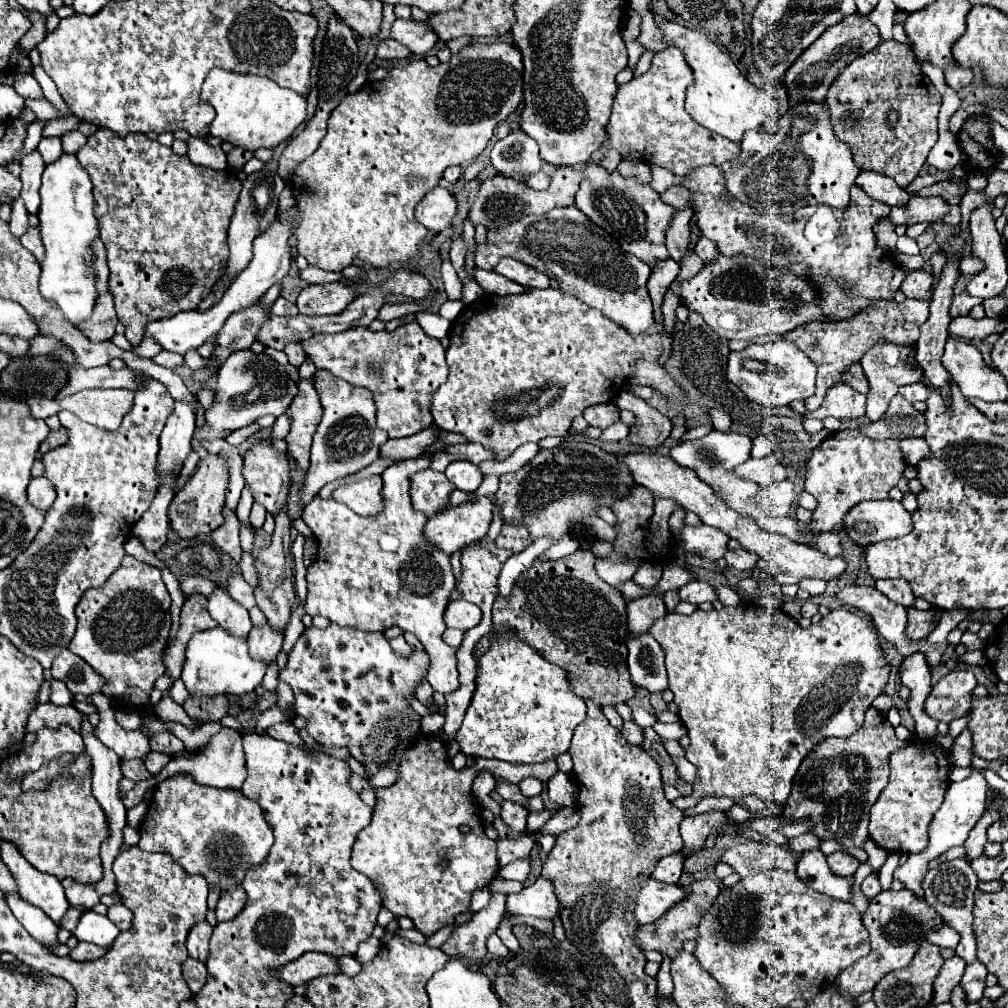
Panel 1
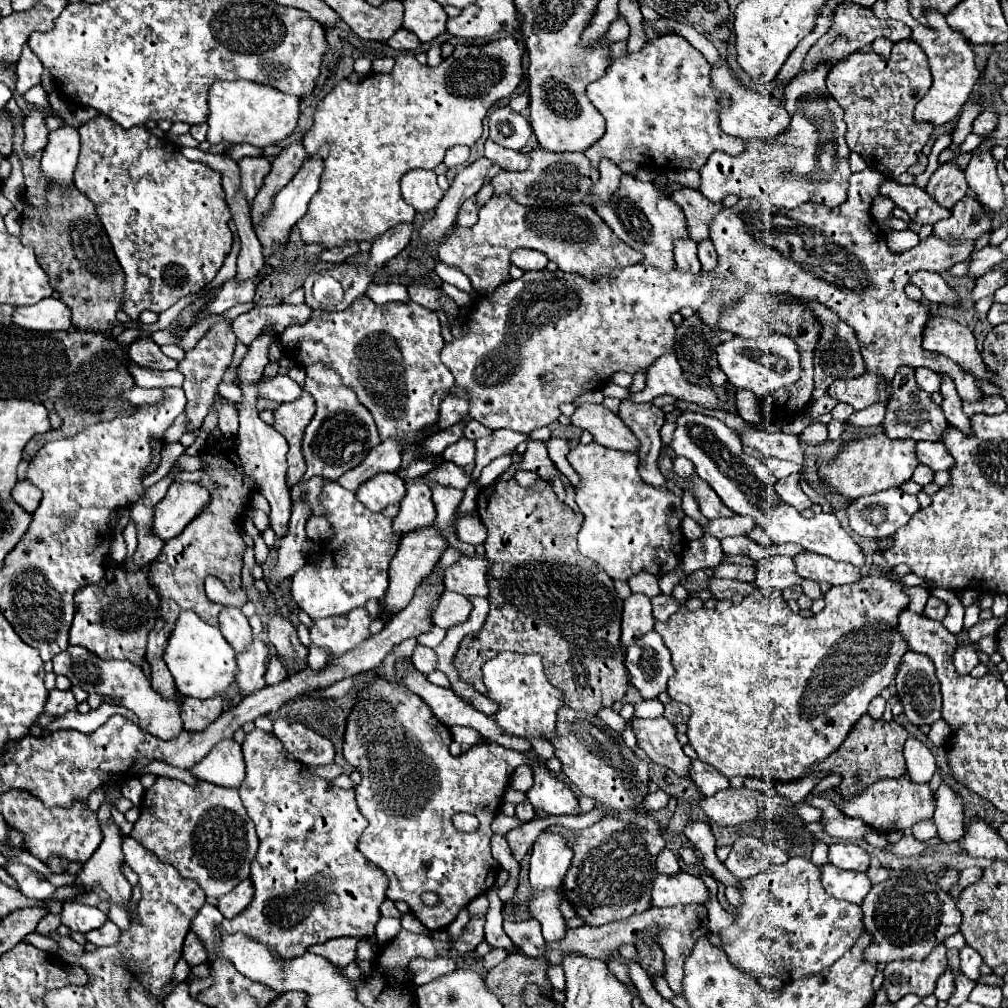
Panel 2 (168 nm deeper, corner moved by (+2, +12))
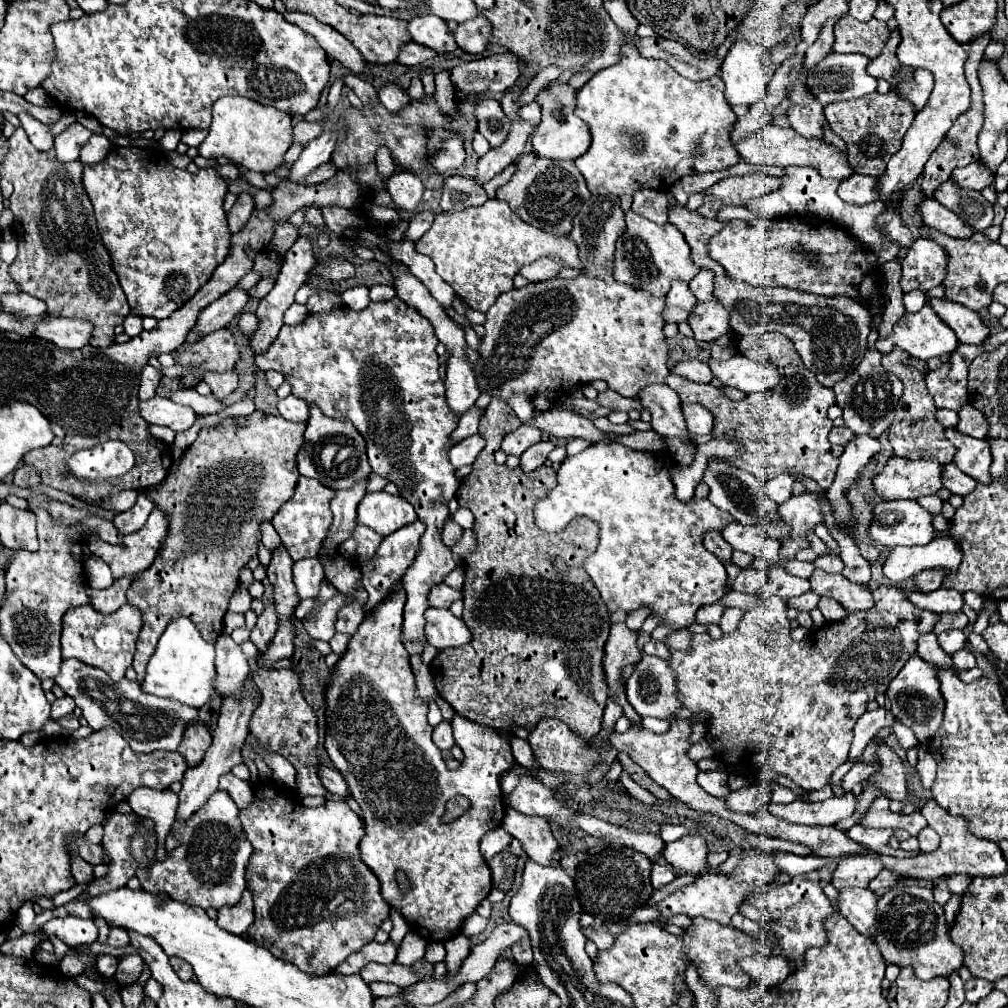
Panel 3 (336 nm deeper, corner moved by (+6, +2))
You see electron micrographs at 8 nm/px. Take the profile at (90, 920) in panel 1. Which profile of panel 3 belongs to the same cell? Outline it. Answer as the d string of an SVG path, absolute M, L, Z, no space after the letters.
M77 916L53 918L53 920L45 922L41 930L43 930L43 934L47 938L57 936L69 948L93 944L97 940L97 926L95 926L95 922L91 918L89 920L83 920L83 918L77 918Z

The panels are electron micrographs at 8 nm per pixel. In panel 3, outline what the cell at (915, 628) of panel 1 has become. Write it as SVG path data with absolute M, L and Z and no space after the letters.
M957 612L957 614L941 614L941 620L937 622L935 634L941 634L941 632L951 630L951 628L963 630L967 626L967 622L969 622L969 618L963 612Z

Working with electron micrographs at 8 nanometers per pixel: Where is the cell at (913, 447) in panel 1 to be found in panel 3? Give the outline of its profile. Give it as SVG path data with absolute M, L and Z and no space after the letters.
M949 464L945 466L949 468L949 472L945 472L945 488L951 492L951 494L957 494L957 496L967 496L969 492L973 492L977 488L975 480L965 476L959 468L955 468L955 464Z

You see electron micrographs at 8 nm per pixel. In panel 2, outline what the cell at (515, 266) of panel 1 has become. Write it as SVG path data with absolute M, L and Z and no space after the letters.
M517 248L511 252L511 264L519 266L521 270L543 270L547 266L547 258L545 254L537 252L537 250L525 250L525 248Z

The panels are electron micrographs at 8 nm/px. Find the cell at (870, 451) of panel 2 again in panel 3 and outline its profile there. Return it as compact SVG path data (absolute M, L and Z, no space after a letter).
M893 456L885 470L875 476L873 484L879 496L887 500L895 498L919 498L937 494L943 488L943 466L933 460L905 460Z

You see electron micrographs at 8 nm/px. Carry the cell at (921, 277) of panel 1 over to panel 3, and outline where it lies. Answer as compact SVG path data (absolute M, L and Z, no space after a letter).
M935 298L929 304L937 312L937 316L941 316L941 320L957 334L959 342L981 346L989 338L991 330L977 312L943 298Z

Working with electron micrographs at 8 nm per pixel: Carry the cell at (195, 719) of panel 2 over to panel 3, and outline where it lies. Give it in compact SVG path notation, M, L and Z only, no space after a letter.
M193 724L185 730L185 736L177 748L177 752L185 758L187 766L197 766L201 764L207 748L211 744L211 734L203 724Z

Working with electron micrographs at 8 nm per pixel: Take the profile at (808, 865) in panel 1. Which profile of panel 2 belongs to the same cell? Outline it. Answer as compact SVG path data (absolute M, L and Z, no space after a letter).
M823 864L821 868L823 888L837 900L847 900L851 904L861 904L871 890L871 882L865 872L841 870L833 864Z

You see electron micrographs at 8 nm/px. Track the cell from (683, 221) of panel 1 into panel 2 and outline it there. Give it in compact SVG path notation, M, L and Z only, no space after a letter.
M677 238L675 240L675 264L679 270L689 270L693 274L699 274L701 262L697 258L697 242L691 238Z

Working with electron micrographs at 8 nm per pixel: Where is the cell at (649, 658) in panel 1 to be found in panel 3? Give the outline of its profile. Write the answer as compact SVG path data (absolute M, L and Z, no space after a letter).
M643 654L641 662L637 664L633 674L625 682L625 692L627 692L629 704L635 708L635 712L639 716L651 716L651 718L659 718L659 720L669 720L681 708L681 700L675 694L677 692L675 674L671 672L669 664L665 660L661 660L661 658L657 658L657 656Z

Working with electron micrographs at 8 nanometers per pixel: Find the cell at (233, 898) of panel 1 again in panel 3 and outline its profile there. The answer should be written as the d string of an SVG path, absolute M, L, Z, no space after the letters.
M245 890L241 900L235 906L219 910L217 926L227 930L227 932L233 932L233 934L243 934L253 924L253 920L255 920L253 898L251 898L251 892Z

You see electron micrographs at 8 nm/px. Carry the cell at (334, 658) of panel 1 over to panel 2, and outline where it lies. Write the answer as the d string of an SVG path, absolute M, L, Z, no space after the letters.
M365 608L351 610L345 616L333 616L325 620L313 620L309 630L311 644L317 644L329 652L329 660L347 654L351 648L363 646L369 634L371 616Z

